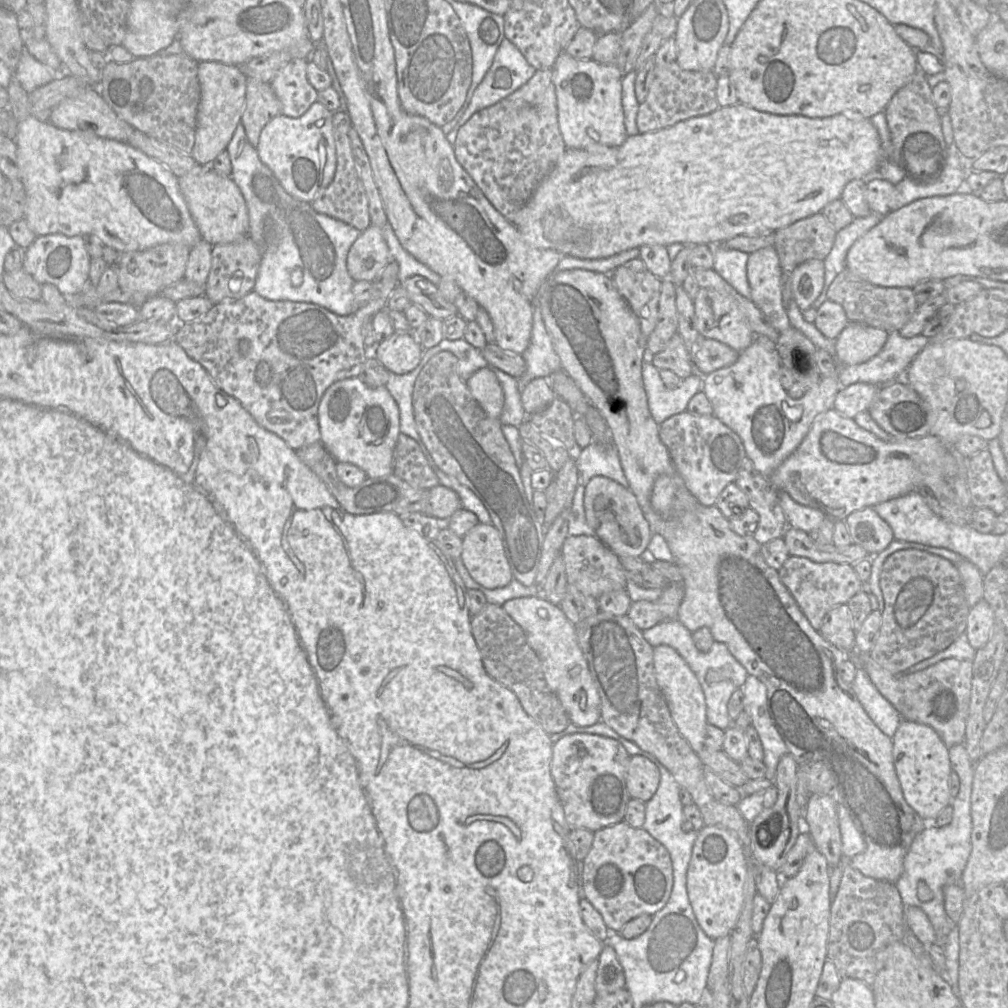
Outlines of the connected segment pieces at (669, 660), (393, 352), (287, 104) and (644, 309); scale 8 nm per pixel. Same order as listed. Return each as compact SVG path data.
M667 645L653 648L655 677L658 687L667 703L671 717L681 736L695 753L705 748L706 704L705 697L696 676L679 653Z
M395 331L389 338L376 344L372 353L390 373L404 375L419 365L423 350L413 332Z
M293 59L288 62L271 80L270 85L282 105L285 116L297 118L302 116L317 101L318 91L307 78L308 59Z
M640 258L627 261L609 275L638 318L641 332L647 339L657 323L662 279L649 271Z

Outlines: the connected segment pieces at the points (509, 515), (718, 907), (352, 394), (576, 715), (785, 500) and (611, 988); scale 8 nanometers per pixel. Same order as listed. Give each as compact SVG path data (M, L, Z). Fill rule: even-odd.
M442 351L426 363L416 378L412 404L416 430L435 465L443 473L456 478L481 500L491 517L491 523L500 533L513 577L524 586L535 584L546 528L527 499L520 469L503 435L501 422L489 417L473 398L466 383L458 376L457 358L452 353Z
M704 826L697 834L687 870L687 894L704 933L713 940L730 935L744 902L747 864L744 848L731 831Z
M358 377L333 383L320 401L318 424L320 442L336 462L353 464L369 478L393 473L400 418L398 406L386 386L370 388Z
M520 597L502 605L506 613L523 629L529 646L537 654L550 690L576 726L592 726L601 720L601 700L592 679L588 662L577 640L575 625L558 605L544 598Z
M778 491L778 493L780 505L791 527L809 533L825 519L821 511L795 502L786 492Z
M604 944L598 957L595 988L597 995L606 995L625 988L625 975L612 946Z

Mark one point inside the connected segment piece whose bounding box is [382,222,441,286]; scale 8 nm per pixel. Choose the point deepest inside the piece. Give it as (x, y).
(409, 266)

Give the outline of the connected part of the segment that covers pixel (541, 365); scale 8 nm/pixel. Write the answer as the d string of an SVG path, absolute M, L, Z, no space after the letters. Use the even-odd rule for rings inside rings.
M535 306L530 343L521 356L525 360L526 370L517 379L520 390L535 378L547 378L562 370L560 358L554 350L539 307Z

